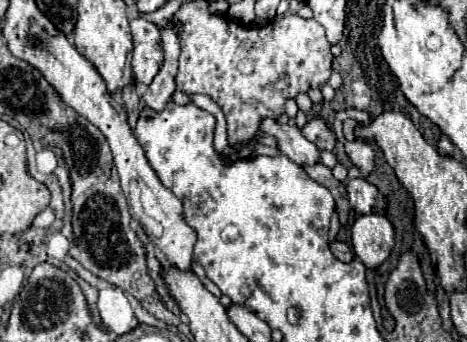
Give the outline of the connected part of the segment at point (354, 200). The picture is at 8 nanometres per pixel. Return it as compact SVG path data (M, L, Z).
M364 178L348 180L346 182L350 206L356 214L384 214L386 212L386 198L378 192L374 184L368 184Z

